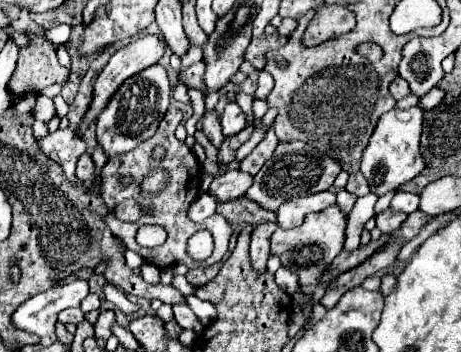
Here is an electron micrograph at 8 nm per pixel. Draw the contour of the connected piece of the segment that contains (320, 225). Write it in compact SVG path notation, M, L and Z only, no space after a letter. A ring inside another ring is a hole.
M334 204L334 206L328 206L328 210L324 210L324 212L308 214L304 224L298 228L292 228L292 230L276 228L276 232L272 234L270 252L280 254L282 264L286 268L298 272L300 286L316 284L316 282L320 282L320 276L324 274L326 264L330 264L332 258L336 258L336 254L340 254L340 250L344 246L344 230L346 230L346 214L340 210L340 206Z

